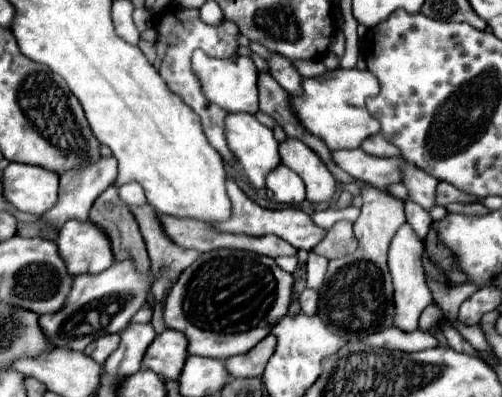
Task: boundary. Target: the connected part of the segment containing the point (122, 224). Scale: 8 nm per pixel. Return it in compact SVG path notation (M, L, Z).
M109 186L95 202L89 212L89 220L101 226L113 244L113 254L117 260L131 258L139 270L149 268L149 256L145 250L139 226L129 210L129 206L117 196L117 186Z

